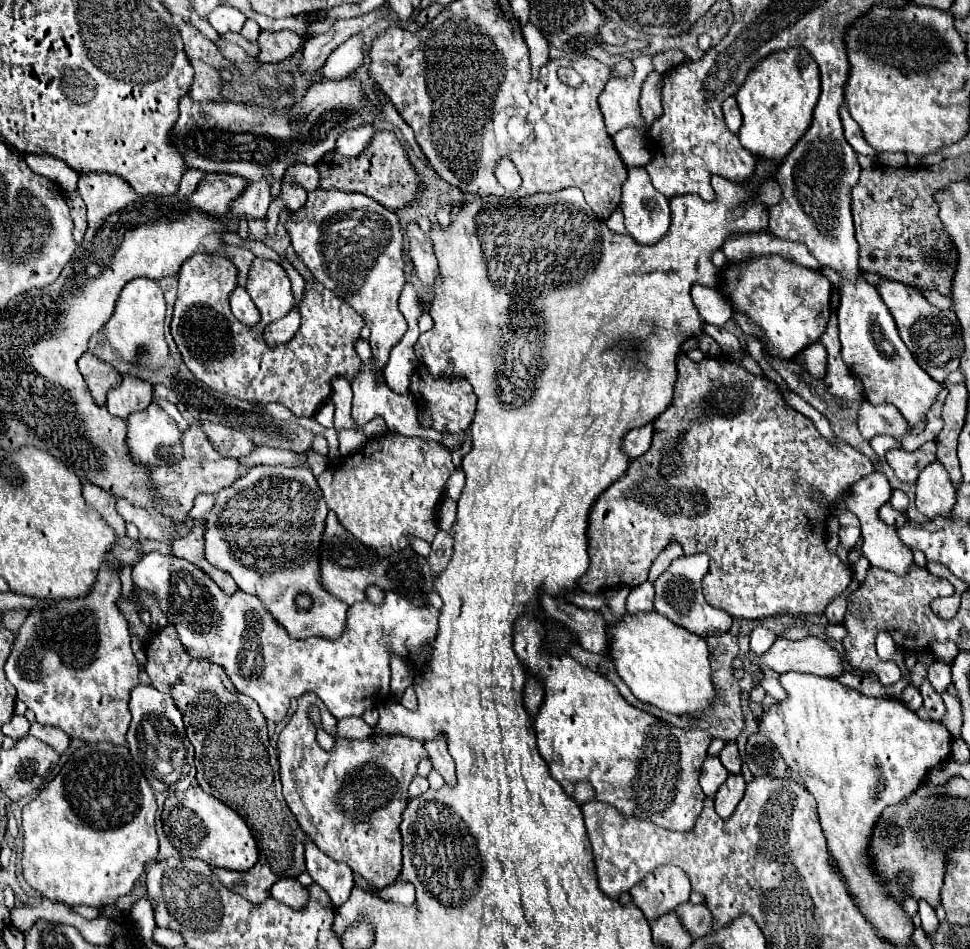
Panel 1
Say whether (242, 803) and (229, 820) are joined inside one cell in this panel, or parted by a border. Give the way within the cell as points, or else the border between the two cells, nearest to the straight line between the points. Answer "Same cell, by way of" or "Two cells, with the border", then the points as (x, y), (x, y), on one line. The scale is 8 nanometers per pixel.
Two cells, with the border (204, 789), (207, 793), (220, 799), (225, 805), (239, 813), (245, 820), (245, 823), (251, 828), (257, 840), (258, 848)

